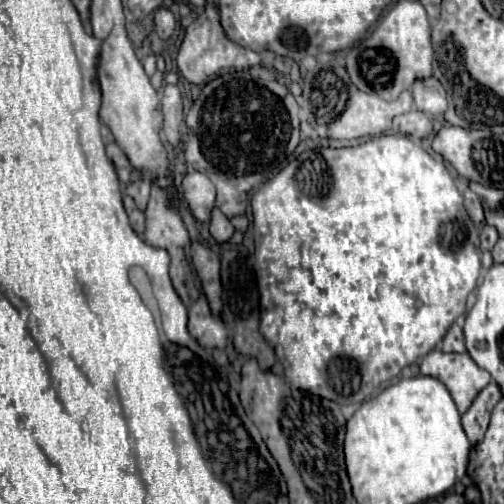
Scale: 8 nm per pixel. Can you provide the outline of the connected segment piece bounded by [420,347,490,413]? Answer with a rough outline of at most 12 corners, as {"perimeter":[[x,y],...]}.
{"perimeter":[[468,353],[422,359],[420,373],[440,379],[460,413],[490,383]]}

